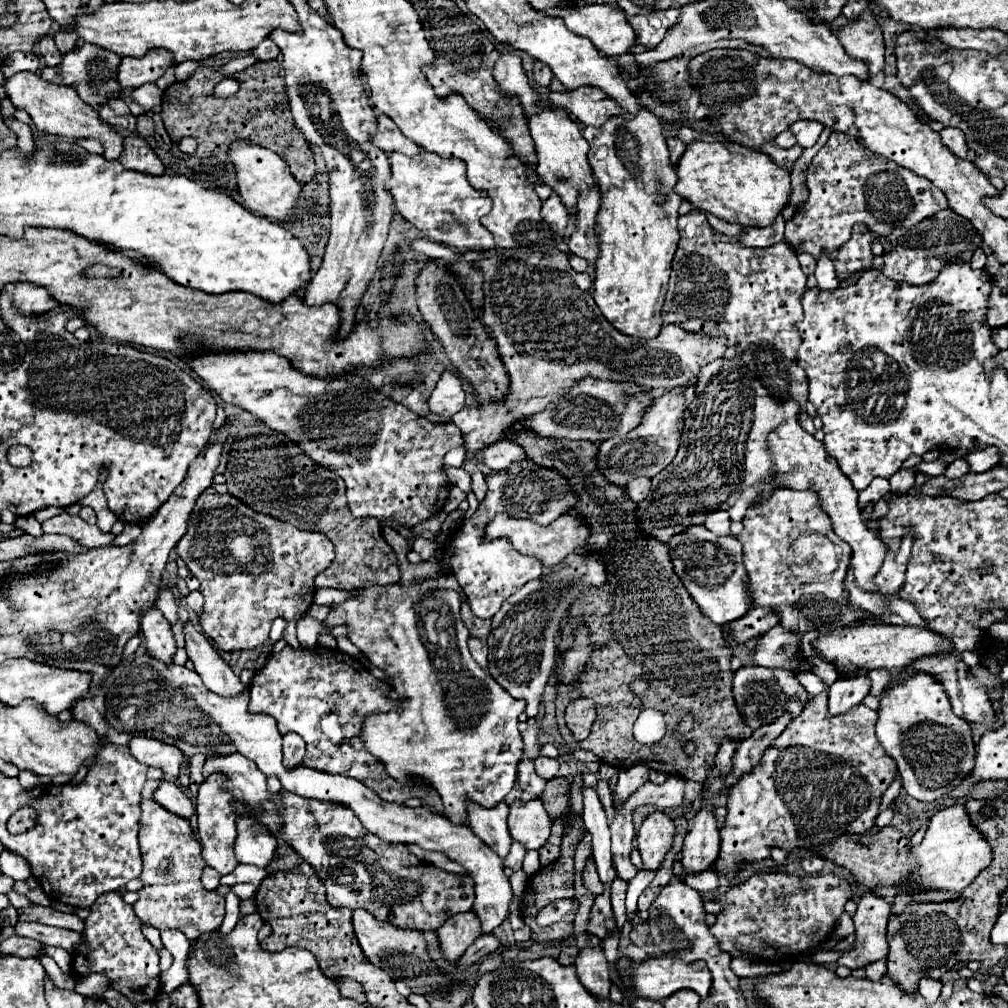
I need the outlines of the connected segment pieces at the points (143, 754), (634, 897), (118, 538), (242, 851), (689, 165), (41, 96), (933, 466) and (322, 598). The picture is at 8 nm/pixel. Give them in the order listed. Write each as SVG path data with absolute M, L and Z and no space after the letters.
M132 738L130 740L130 752L144 764L160 768L164 774L178 778L180 770L186 762L186 756L182 752L178 752L178 748L170 746L170 744L162 744L160 740L154 738Z
M640 870L637 875L628 882L625 907L627 921L631 921L632 915L637 910L637 902L640 894L650 885L657 871Z
M124 524L124 530L114 536L114 546L126 546L134 542L142 532L142 524Z
M238 818L236 826L238 826L238 838L234 844L234 852L238 856L238 862L266 868L272 862L274 850L278 846L276 838L272 834L258 832L246 818Z
M690 142L686 146L686 152L682 154L678 166L676 166L678 182L676 182L676 192L688 200L692 206L700 210L708 210L720 220L726 222L736 222L742 224L744 228L748 226L768 226L774 222L774 218L786 208L790 200L790 172L782 166L778 166L768 154L760 150L750 150L738 142Z
M20 72L6 80L6 94L16 108L22 108L32 116L34 126L38 130L64 138L94 138L104 146L104 158L108 160L120 158L124 148L122 134L118 134L110 124L104 124L104 120L98 118L98 112L90 104L86 104L74 92L74 88L46 82L32 72Z
M936 458L936 460L932 460L932 462L920 462L918 466L916 466L916 470L918 472L924 472L924 474L930 474L930 476L938 476L938 474L944 474L946 472L946 462L942 462L940 458Z
M322 588L322 590L316 590L314 602L316 602L316 604L326 604L326 606L336 606L336 604L344 602L346 598L350 598L350 592L342 592L342 590L330 590L330 588Z

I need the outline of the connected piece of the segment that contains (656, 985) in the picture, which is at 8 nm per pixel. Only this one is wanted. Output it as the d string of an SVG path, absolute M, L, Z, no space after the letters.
M658 956L658 958L650 958L648 962L634 964L634 972L630 974L630 980L626 980L626 984L630 984L640 996L650 998L650 1000L664 1000L666 996L670 996L682 988L690 988L690 990L698 992L700 998L706 998L712 988L712 976L710 976L710 970L706 968L706 964L702 964L702 960L686 964L682 960Z

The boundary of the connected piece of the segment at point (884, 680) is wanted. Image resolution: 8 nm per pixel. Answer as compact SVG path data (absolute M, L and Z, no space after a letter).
M874 670L874 672L868 672L866 674L868 678L870 678L870 694L872 696L880 696L884 690L886 690L886 686L890 684L890 672L882 672L882 670Z

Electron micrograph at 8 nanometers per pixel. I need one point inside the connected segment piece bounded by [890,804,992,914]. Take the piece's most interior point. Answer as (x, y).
(952, 853)

